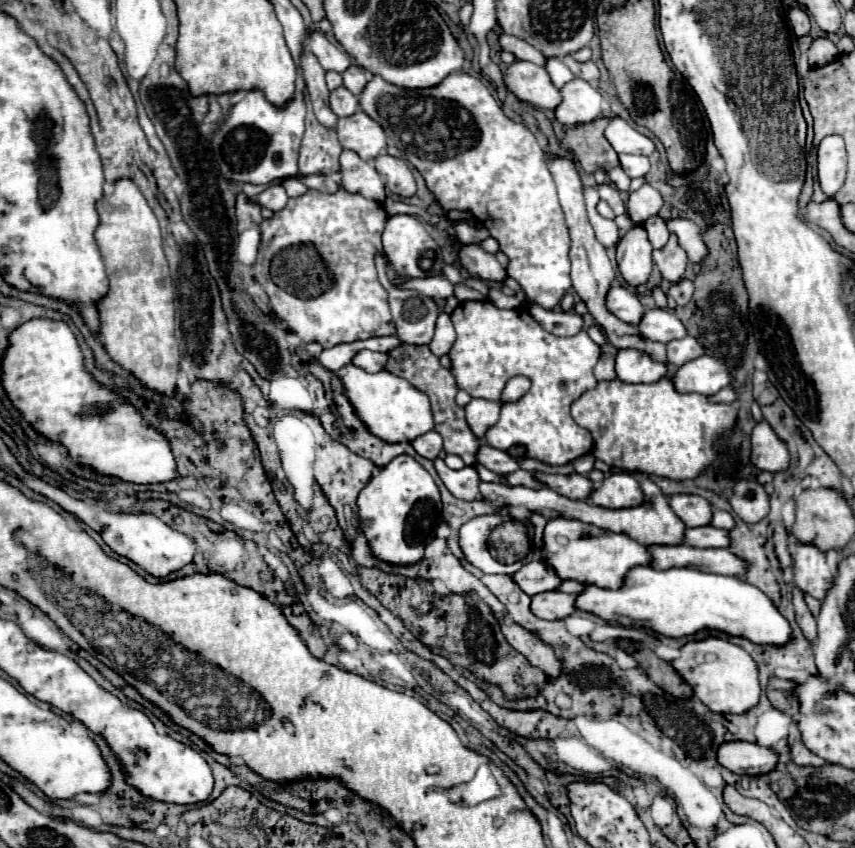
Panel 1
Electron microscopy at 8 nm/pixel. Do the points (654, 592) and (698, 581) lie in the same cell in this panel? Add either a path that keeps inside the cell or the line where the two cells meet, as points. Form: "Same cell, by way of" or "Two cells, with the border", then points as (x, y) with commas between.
Same cell, by way of (676, 588)

